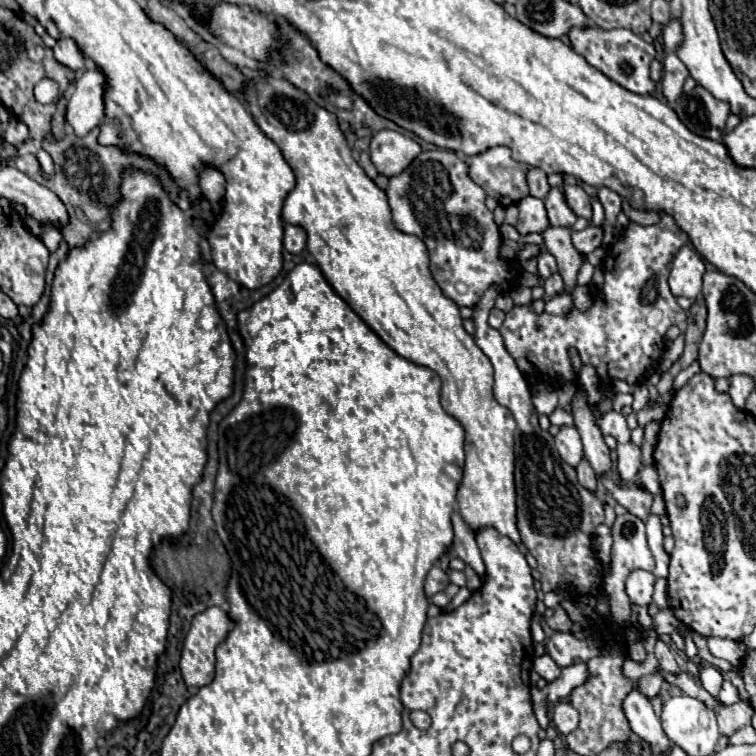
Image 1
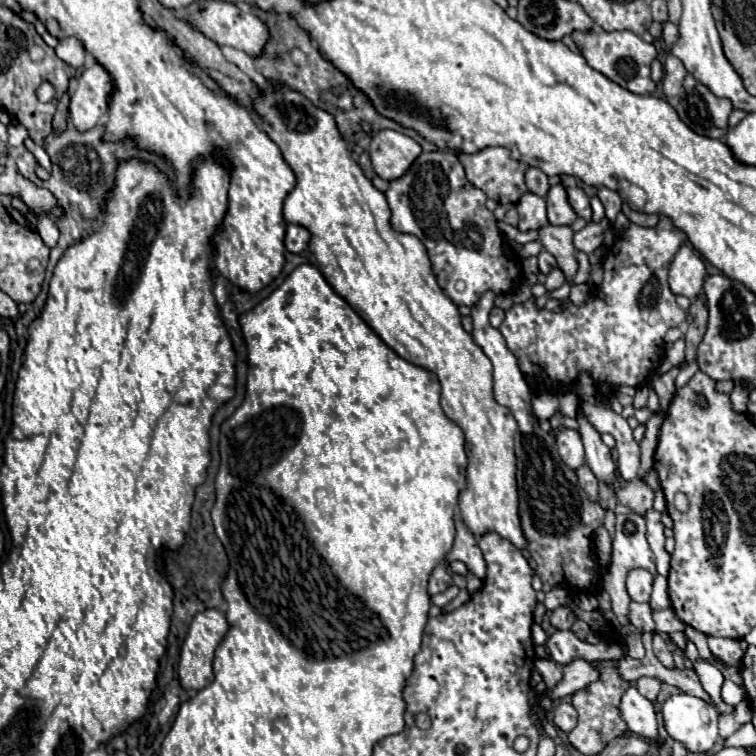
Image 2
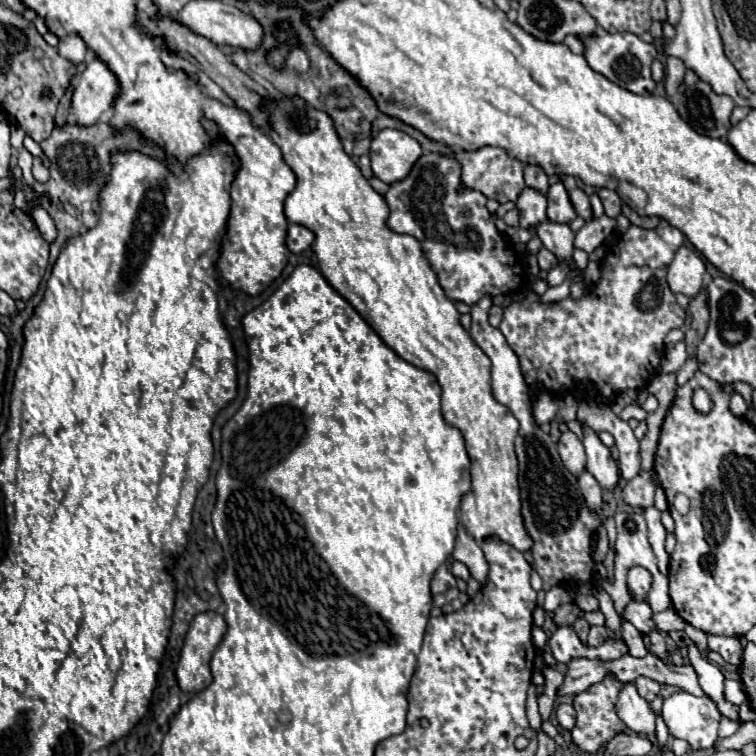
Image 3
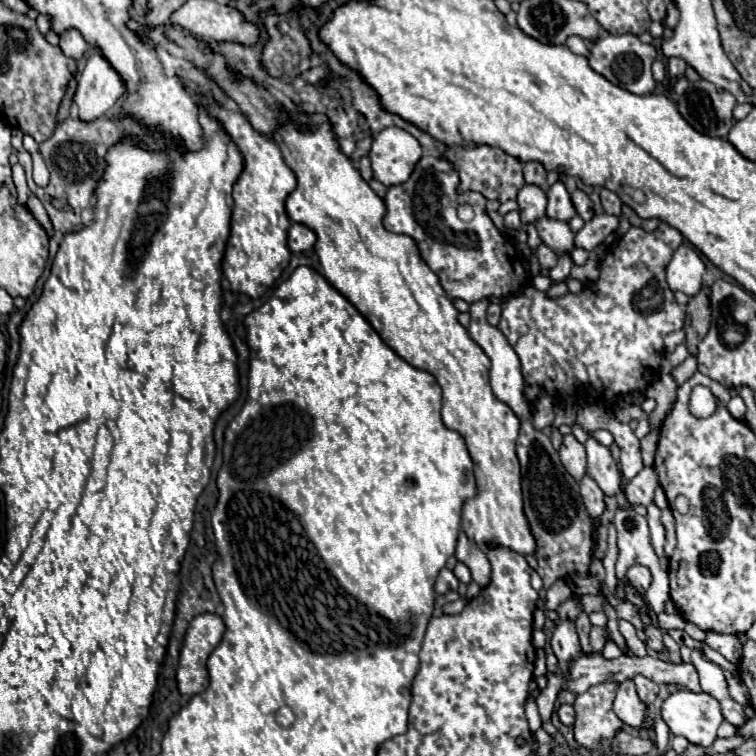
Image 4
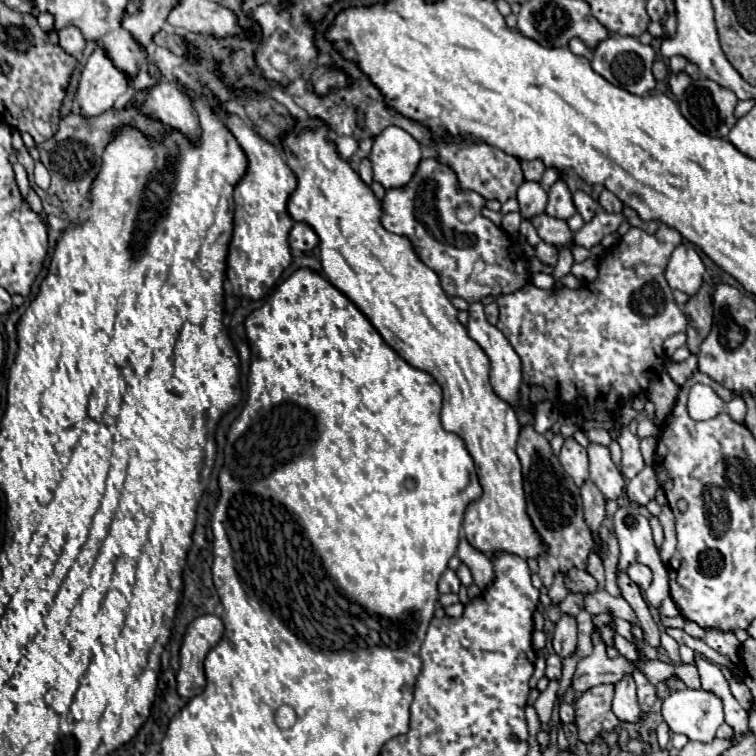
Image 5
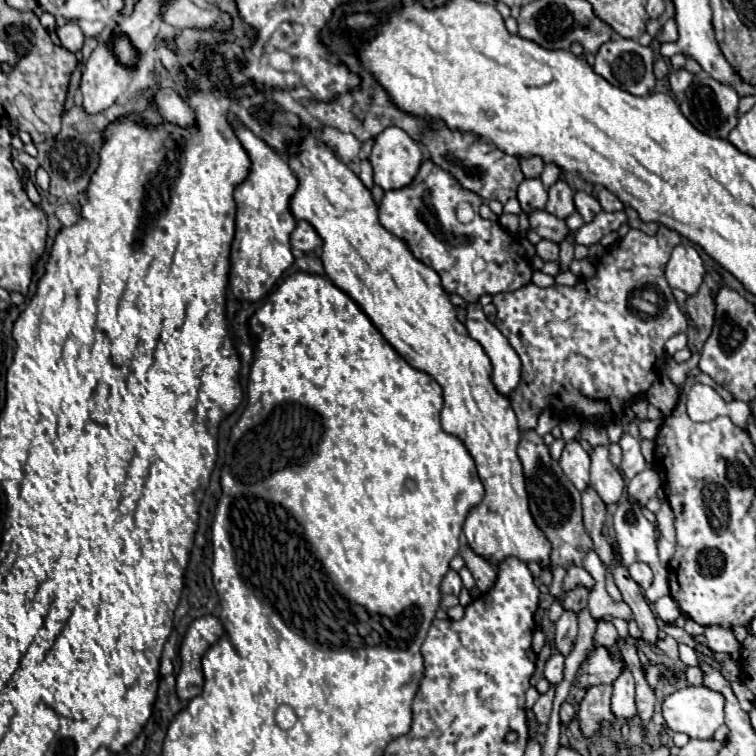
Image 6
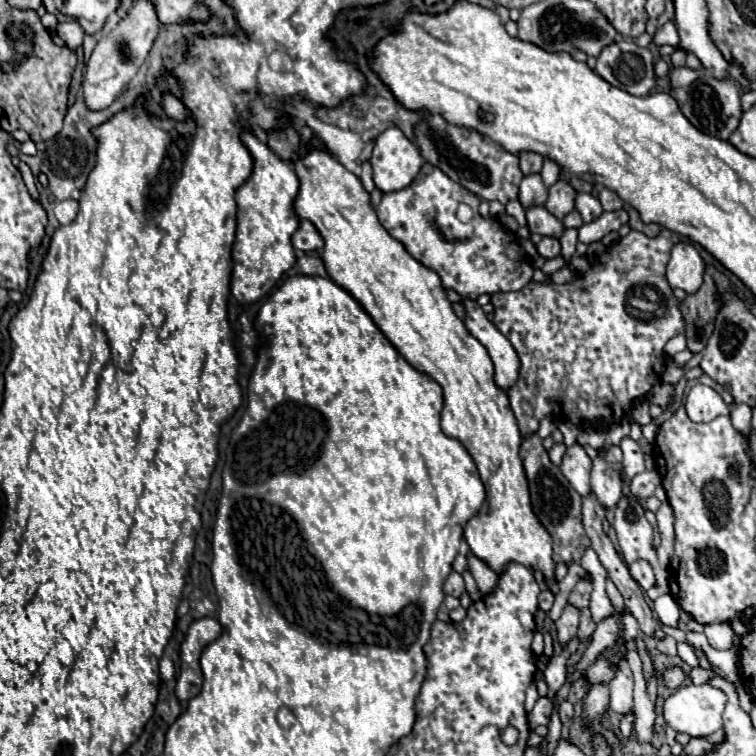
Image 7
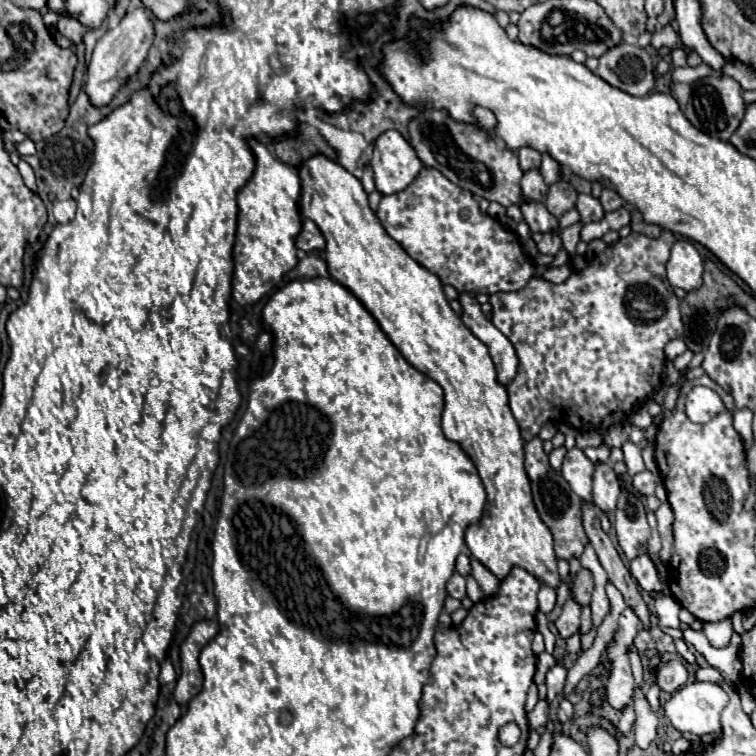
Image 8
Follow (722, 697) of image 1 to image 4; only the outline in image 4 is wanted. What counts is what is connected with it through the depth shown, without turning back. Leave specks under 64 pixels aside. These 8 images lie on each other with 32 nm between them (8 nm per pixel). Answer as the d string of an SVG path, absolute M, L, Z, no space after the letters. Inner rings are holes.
M730 678L730 680L728 680L728 692L730 692L730 696L732 696L738 704L742 704L742 706L748 706L748 704L750 704L750 700L748 700L748 688L744 688L742 680Z

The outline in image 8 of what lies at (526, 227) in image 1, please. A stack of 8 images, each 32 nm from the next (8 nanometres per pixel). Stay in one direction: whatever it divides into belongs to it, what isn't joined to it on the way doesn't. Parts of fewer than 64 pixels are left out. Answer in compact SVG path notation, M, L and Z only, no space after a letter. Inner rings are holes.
M530 168L528 172L524 172L522 178L522 190L524 190L524 198L526 200L544 200L546 192L548 192L548 184L544 182L542 174L538 168Z

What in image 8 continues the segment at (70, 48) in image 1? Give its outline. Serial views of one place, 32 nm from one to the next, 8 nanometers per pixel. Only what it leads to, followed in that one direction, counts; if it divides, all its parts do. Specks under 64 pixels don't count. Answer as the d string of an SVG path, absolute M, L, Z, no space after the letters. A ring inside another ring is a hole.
M60 16L58 22L58 32L64 34L66 38L70 38L74 44L78 44L86 32L86 28L74 18L74 16Z

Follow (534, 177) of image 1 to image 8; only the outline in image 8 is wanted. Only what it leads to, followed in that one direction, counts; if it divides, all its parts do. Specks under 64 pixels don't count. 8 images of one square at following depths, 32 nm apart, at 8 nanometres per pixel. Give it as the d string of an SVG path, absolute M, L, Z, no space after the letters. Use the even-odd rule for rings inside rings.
M524 146L518 150L518 156L520 156L520 168L522 170L530 170L530 168L540 168L540 152L530 148L530 146Z

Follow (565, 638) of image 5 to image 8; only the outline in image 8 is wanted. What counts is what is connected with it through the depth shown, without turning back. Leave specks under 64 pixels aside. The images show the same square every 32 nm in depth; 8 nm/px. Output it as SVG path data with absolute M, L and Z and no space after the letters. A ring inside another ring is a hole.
M570 590L570 596L566 600L566 604L562 606L562 614L558 616L558 620L554 622L558 628L558 634L562 638L570 638L578 628L580 628L580 610L582 606L576 602L574 592Z

